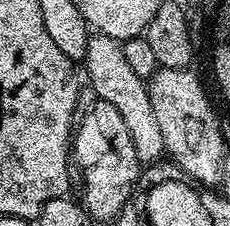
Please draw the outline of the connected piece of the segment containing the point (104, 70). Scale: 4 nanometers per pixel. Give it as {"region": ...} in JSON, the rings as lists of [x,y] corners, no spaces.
{"region":[[[96,33],[90,34],[83,66],[85,66],[85,75],[89,78],[86,79],[88,86],[93,88],[98,99],[107,101],[107,105],[112,105],[119,112],[123,125],[127,125],[127,133],[131,133],[131,145],[135,145],[137,162],[142,165],[156,164],[160,160],[157,158],[166,154],[163,132],[159,130],[155,113],[151,109],[146,80],[130,68],[130,63],[123,53],[122,40]]]}

